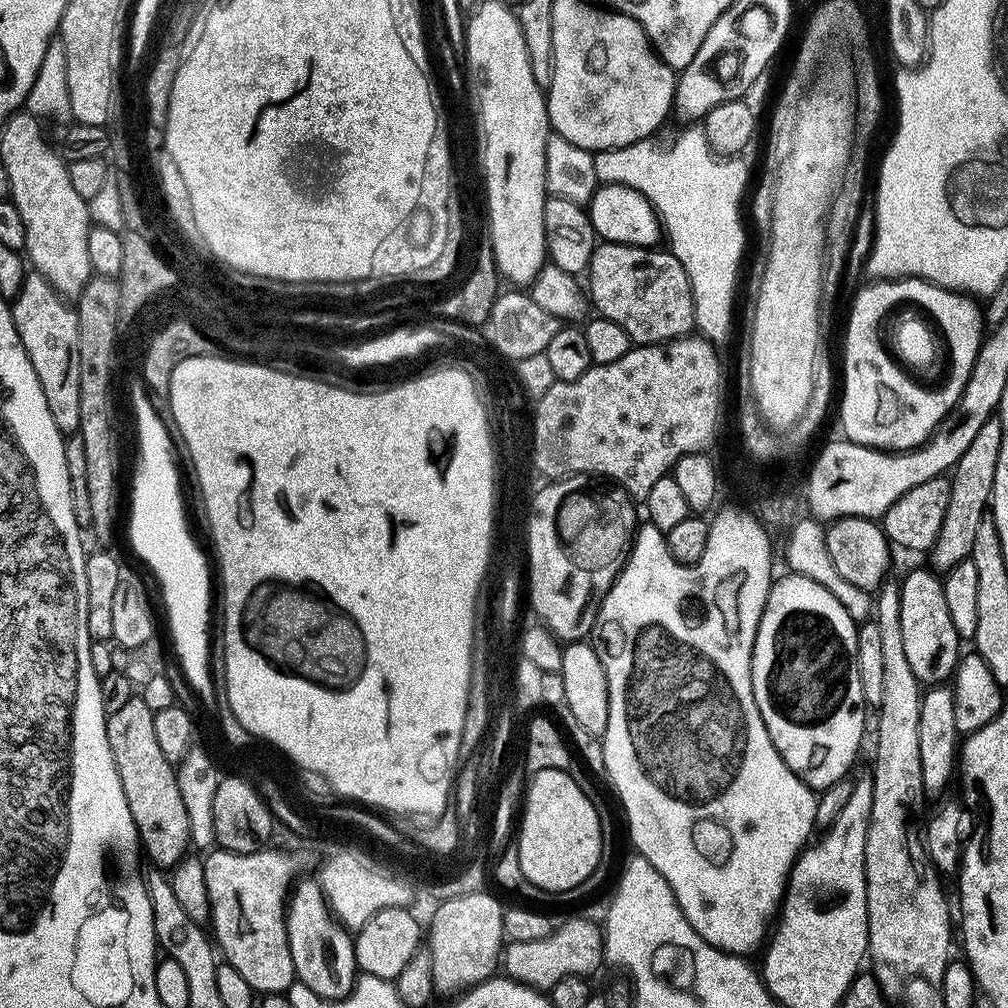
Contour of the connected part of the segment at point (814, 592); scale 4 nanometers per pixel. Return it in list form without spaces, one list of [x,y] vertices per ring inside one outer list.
[[[791,574],[773,587],[762,622],[758,626],[758,638],[752,651],[752,681],[754,702],[762,710],[762,722],[770,730],[770,738],[782,754],[786,766],[794,770],[800,781],[817,794],[823,794],[840,781],[849,779],[848,771],[860,756],[864,744],[864,731],[868,728],[868,716],[862,690],[862,678],[858,666],[857,621],[845,610],[842,602],[830,594],[818,582]]]

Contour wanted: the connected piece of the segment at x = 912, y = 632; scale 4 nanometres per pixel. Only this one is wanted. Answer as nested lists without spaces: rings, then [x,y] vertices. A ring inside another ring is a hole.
[[[935,571],[912,572],[902,580],[900,589],[900,609],[902,610],[902,638],[906,641],[906,658],[910,661],[910,670],[920,679],[924,686],[944,686],[955,677],[956,670],[962,659],[962,639],[955,629],[954,621],[950,616],[950,609],[944,597],[944,585],[941,577]]]

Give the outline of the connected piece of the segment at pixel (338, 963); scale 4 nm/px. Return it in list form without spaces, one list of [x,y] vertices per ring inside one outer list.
[[[319,879],[302,880],[291,893],[288,910],[288,941],[297,979],[323,1000],[345,1000],[356,988],[360,974],[356,941],[353,933],[333,917]]]

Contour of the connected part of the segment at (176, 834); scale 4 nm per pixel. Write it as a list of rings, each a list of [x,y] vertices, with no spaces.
[[[133,698],[122,711],[108,718],[108,737],[110,738],[110,750],[114,754],[114,766],[118,766],[118,778],[122,782],[122,790],[126,790],[126,802],[130,802],[130,814],[136,823],[136,829],[140,831],[140,842],[143,851],[153,860],[155,867],[160,870],[171,870],[177,868],[189,855],[188,848],[193,847],[192,835],[190,834],[190,814],[186,814],[186,802],[182,802],[182,790],[178,786],[177,765],[166,762],[166,754],[162,754],[162,746],[158,743],[158,734],[154,731],[154,718],[156,713],[152,712],[142,698]]]

